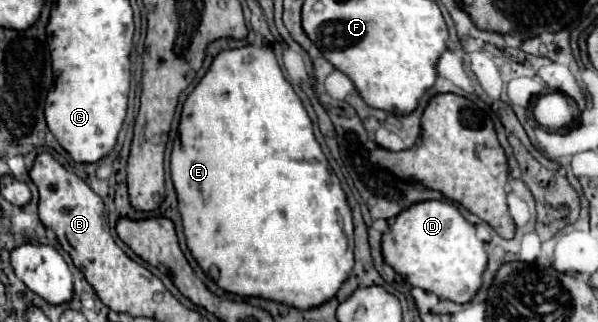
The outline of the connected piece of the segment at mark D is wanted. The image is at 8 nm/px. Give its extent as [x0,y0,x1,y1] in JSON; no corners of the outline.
[381,200,487,304]

